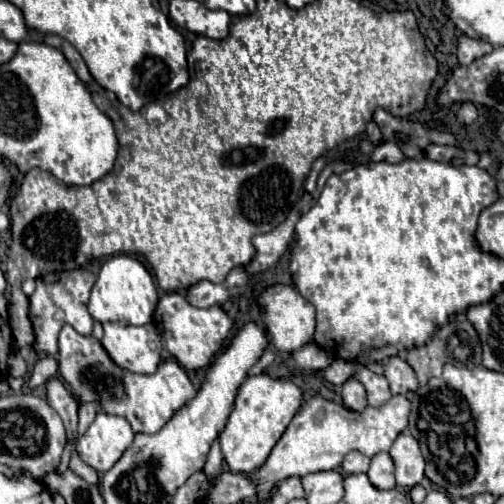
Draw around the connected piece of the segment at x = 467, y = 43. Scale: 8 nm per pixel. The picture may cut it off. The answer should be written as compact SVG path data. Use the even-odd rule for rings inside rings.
M459 33L457 37L457 57L459 57L459 63L461 65L469 65L473 63L477 57L483 57L487 53L491 53L495 47L487 41L481 41L481 39L471 39L463 33Z

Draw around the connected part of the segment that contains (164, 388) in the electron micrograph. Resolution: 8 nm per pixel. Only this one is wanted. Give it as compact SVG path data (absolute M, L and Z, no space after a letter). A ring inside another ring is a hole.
M63 325L59 333L59 375L71 387L79 403L83 403L83 389L93 389L101 411L107 415L125 417L135 433L157 433L181 405L197 395L185 369L175 361L161 361L153 375L139 375L121 369L105 347L95 337L77 333L71 325Z

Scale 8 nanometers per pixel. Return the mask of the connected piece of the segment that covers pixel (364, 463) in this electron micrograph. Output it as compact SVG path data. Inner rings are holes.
M357 451L347 453L345 459L343 459L343 463L341 463L341 467L343 467L345 473L367 473L367 469L369 469L369 457L365 457L365 455L357 453Z

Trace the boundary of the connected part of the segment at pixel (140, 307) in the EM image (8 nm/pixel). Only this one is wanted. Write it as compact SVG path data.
M115 255L103 263L89 299L89 313L95 321L117 321L125 325L145 325L157 307L157 289L147 267L131 255Z

